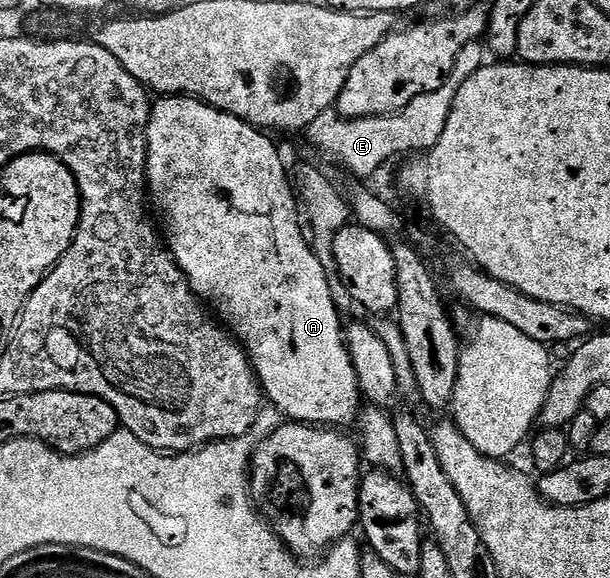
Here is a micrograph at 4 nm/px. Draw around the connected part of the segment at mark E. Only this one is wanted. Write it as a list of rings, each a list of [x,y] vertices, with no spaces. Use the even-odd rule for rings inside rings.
[[[479,41],[469,43],[465,47],[461,47],[461,55],[457,55],[457,59],[453,63],[453,71],[447,76],[445,83],[441,83],[441,87],[437,87],[437,91],[417,95],[417,99],[413,99],[401,111],[391,113],[388,117],[362,117],[356,121],[350,121],[348,117],[340,117],[334,108],[326,109],[324,113],[317,115],[317,119],[313,119],[313,123],[305,131],[305,137],[313,148],[328,153],[335,161],[340,161],[355,176],[352,178],[367,179],[363,177],[373,176],[390,157],[432,149],[437,143],[437,139],[441,139],[441,131],[445,131],[445,123],[449,119],[449,111],[453,107],[453,99],[457,95],[461,83],[465,83],[465,79],[469,79],[478,69],[483,68],[484,64],[484,46]]]

